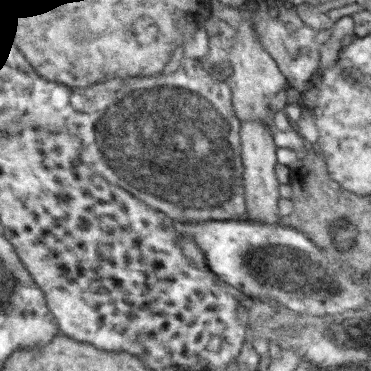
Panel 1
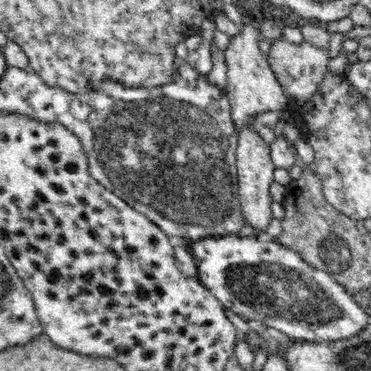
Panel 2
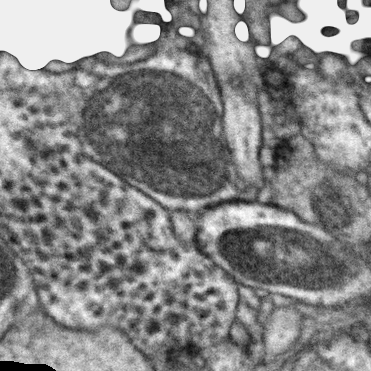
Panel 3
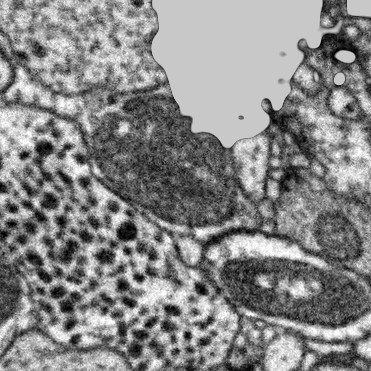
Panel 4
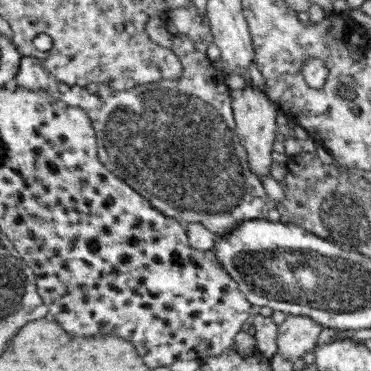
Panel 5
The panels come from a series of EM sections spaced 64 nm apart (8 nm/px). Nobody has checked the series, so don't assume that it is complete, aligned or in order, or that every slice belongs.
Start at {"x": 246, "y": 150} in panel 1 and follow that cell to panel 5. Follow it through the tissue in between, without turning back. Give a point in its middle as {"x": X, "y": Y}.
{"x": 257, "y": 117}

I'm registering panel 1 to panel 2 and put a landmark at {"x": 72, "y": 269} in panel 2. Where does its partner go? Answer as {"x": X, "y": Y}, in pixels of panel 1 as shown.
{"x": 81, "y": 262}

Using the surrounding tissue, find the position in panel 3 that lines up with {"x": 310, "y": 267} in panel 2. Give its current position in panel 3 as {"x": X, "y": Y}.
{"x": 307, "y": 227}

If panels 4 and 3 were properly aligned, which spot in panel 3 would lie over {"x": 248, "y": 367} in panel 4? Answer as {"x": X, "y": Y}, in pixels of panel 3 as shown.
{"x": 249, "y": 337}

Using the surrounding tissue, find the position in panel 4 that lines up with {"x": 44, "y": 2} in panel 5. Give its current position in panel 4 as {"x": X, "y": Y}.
{"x": 41, "y": 11}

